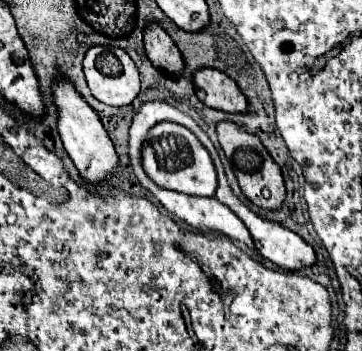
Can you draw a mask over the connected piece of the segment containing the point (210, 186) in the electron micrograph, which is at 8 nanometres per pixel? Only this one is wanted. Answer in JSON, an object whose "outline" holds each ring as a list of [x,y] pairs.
{"outline":[[[158,122],[150,128],[142,144],[142,168],[150,180],[174,192],[192,196],[214,196],[216,192],[216,170],[208,150],[188,128],[174,122]]]}

